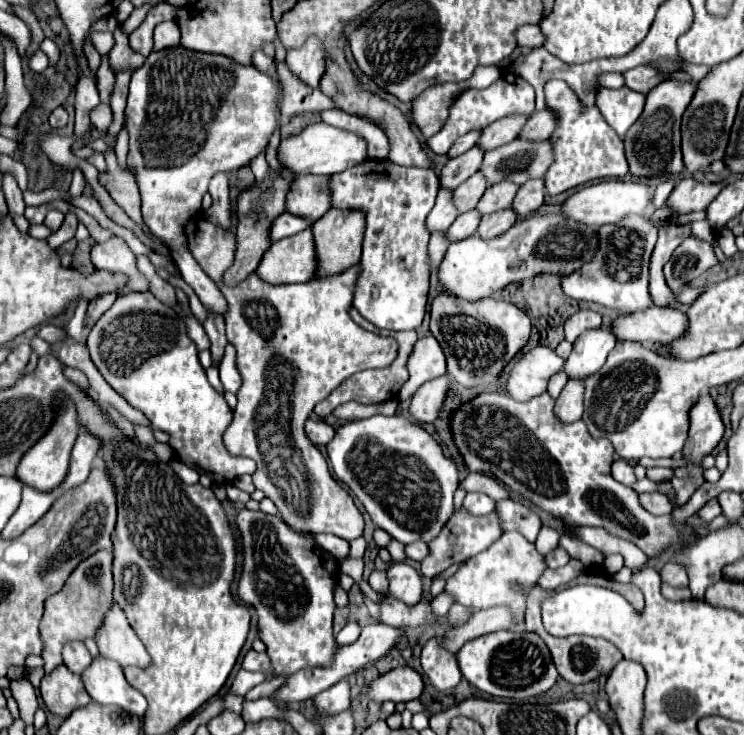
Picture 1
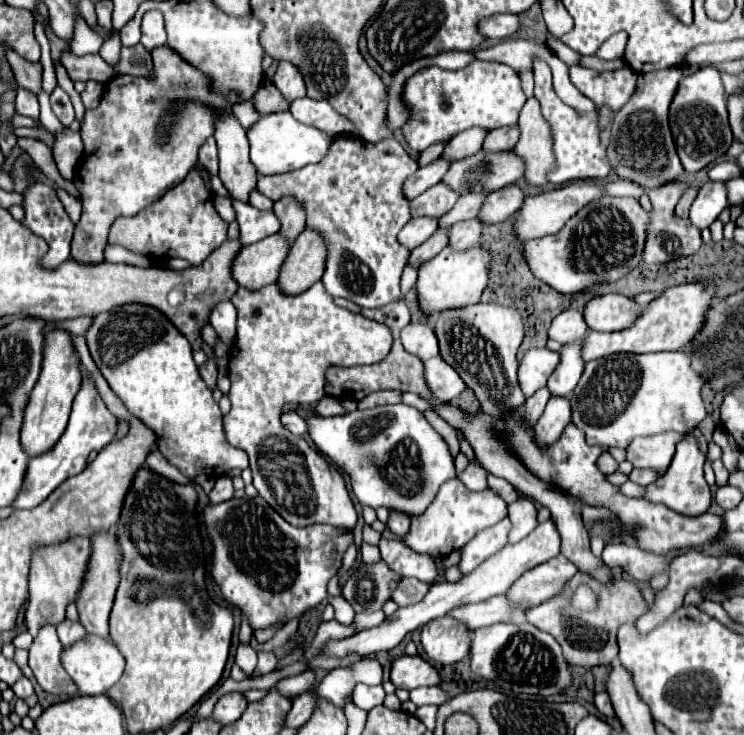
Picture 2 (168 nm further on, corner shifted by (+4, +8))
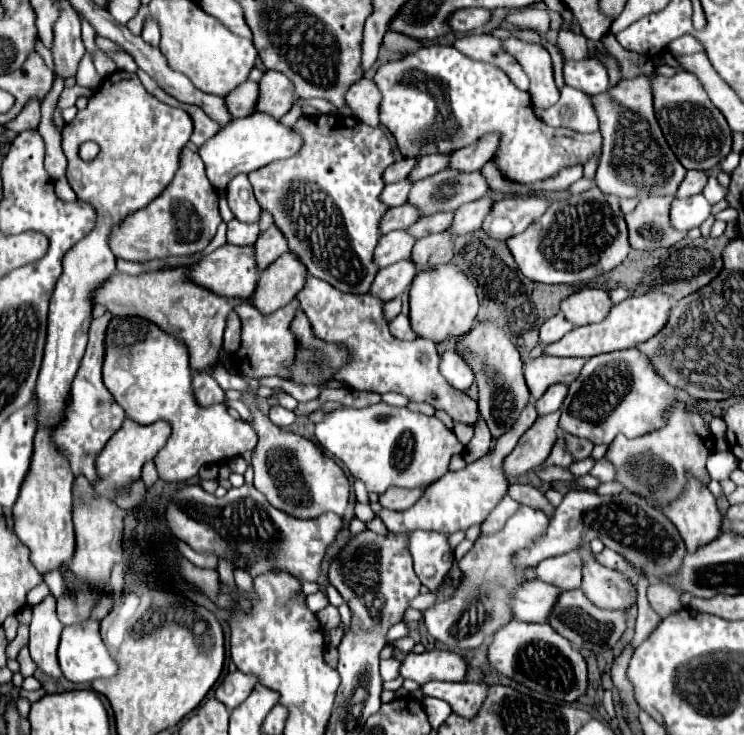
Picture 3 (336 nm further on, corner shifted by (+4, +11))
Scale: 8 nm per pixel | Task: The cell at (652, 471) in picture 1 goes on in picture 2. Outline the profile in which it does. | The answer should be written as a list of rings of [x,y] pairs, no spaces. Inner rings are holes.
[[[640,437],[640,439],[634,439],[632,447],[628,447],[628,455],[626,459],[634,465],[634,467],[640,467],[640,469],[656,469],[656,471],[666,471],[670,461],[672,461],[672,455],[674,455],[674,445],[676,445],[676,439],[660,439],[660,437]]]

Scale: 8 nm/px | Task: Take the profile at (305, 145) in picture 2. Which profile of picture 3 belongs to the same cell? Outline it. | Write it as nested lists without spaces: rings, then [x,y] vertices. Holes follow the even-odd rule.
[[[250,114],[246,118],[230,120],[212,140],[202,144],[198,148],[198,154],[202,162],[206,164],[208,180],[218,192],[226,190],[226,184],[236,174],[248,174],[256,168],[262,168],[264,164],[270,164],[272,160],[284,160],[288,156],[294,156],[300,150],[300,136],[292,132],[292,128],[282,126],[278,120],[272,120],[272,116],[264,114]]]

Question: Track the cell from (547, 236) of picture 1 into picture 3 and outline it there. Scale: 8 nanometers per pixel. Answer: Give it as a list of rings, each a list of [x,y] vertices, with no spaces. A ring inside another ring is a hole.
[[[452,264],[436,266],[428,272],[420,272],[410,288],[410,326],[420,338],[428,338],[434,344],[446,342],[456,336],[464,336],[476,318],[478,296],[472,282]]]

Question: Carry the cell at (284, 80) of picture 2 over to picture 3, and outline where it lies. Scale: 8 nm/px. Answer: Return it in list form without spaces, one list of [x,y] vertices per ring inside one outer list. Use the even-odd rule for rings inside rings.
[[[268,70],[258,82],[258,102],[254,112],[270,114],[272,118],[282,118],[294,104],[296,94],[292,92],[292,82],[274,70]]]

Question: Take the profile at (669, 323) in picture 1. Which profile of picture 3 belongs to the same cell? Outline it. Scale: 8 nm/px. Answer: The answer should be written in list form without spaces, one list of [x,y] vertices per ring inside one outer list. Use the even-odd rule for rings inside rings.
[[[582,288],[560,302],[560,314],[574,326],[600,322],[610,308],[612,302],[602,288]]]

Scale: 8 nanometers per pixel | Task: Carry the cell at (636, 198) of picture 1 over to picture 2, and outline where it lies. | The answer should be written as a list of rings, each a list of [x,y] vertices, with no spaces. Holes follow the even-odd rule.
[[[576,181],[570,183],[562,189],[554,189],[554,191],[546,191],[534,197],[526,197],[524,207],[518,211],[518,219],[516,219],[516,233],[522,241],[530,241],[536,237],[544,237],[544,235],[552,235],[556,231],[560,231],[560,227],[566,225],[568,219],[572,219],[580,209],[584,209],[588,203],[606,197],[606,189],[600,183],[584,183],[584,181]]]

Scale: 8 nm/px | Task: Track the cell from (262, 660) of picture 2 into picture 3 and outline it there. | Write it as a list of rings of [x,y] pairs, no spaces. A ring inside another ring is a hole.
[[[232,672],[224,678],[224,682],[216,688],[216,698],[226,704],[228,710],[234,710],[238,704],[242,704],[246,700],[246,696],[252,692],[252,688],[256,686],[256,676],[252,674],[244,674],[244,672]]]

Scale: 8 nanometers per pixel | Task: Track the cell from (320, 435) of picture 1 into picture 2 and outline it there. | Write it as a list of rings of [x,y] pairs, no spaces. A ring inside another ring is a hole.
[[[296,411],[284,413],[284,415],[282,415],[282,423],[284,423],[284,427],[286,427],[290,433],[294,433],[294,435],[306,435],[306,433],[308,433],[308,421],[306,421],[306,417],[298,415]]]

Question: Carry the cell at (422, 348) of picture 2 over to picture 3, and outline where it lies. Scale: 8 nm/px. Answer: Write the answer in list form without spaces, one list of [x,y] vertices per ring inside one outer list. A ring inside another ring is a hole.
[[[398,314],[394,320],[390,320],[388,326],[392,330],[392,336],[396,336],[400,340],[414,340],[416,338],[416,334],[410,328],[410,320],[404,314]]]

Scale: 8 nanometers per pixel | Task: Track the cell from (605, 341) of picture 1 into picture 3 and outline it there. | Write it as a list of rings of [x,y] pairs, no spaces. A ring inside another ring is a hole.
[[[554,384],[552,388],[548,388],[544,392],[544,396],[540,400],[536,400],[538,416],[546,416],[546,414],[556,412],[562,406],[562,402],[564,402],[566,392],[568,392],[568,388],[564,384]]]

